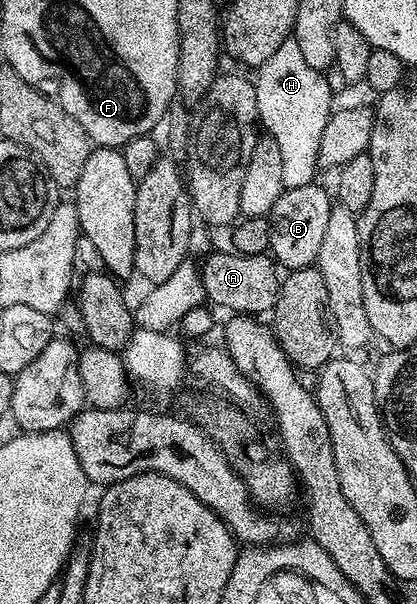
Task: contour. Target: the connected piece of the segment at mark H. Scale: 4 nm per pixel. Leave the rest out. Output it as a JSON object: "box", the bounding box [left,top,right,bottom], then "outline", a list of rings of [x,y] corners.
{"box":[255,37,334,189],"outline":[[[295,37],[286,39],[278,47],[278,52],[274,52],[266,64],[259,66],[255,74],[258,122],[278,144],[282,154],[284,189],[313,185],[318,175],[318,144],[322,144],[322,132],[334,112],[331,84],[321,71],[306,64]]]}

